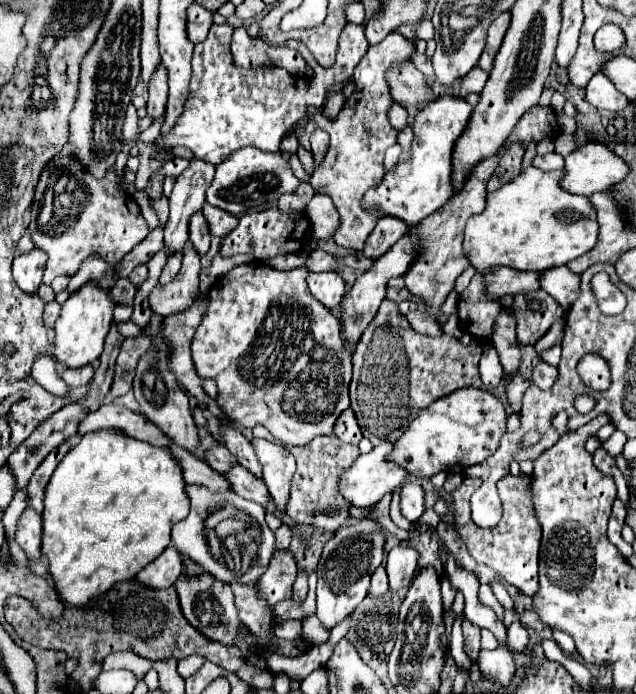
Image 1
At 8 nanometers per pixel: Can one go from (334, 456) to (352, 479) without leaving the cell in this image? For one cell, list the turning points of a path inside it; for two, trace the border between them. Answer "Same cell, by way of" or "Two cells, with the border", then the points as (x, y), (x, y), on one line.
Two cells, with the border (354, 507), (351, 503), (348, 503), (347, 499), (344, 499), (343, 495), (340, 495), (340, 473), (344, 473), (346, 469), (351, 468), (360, 454)

